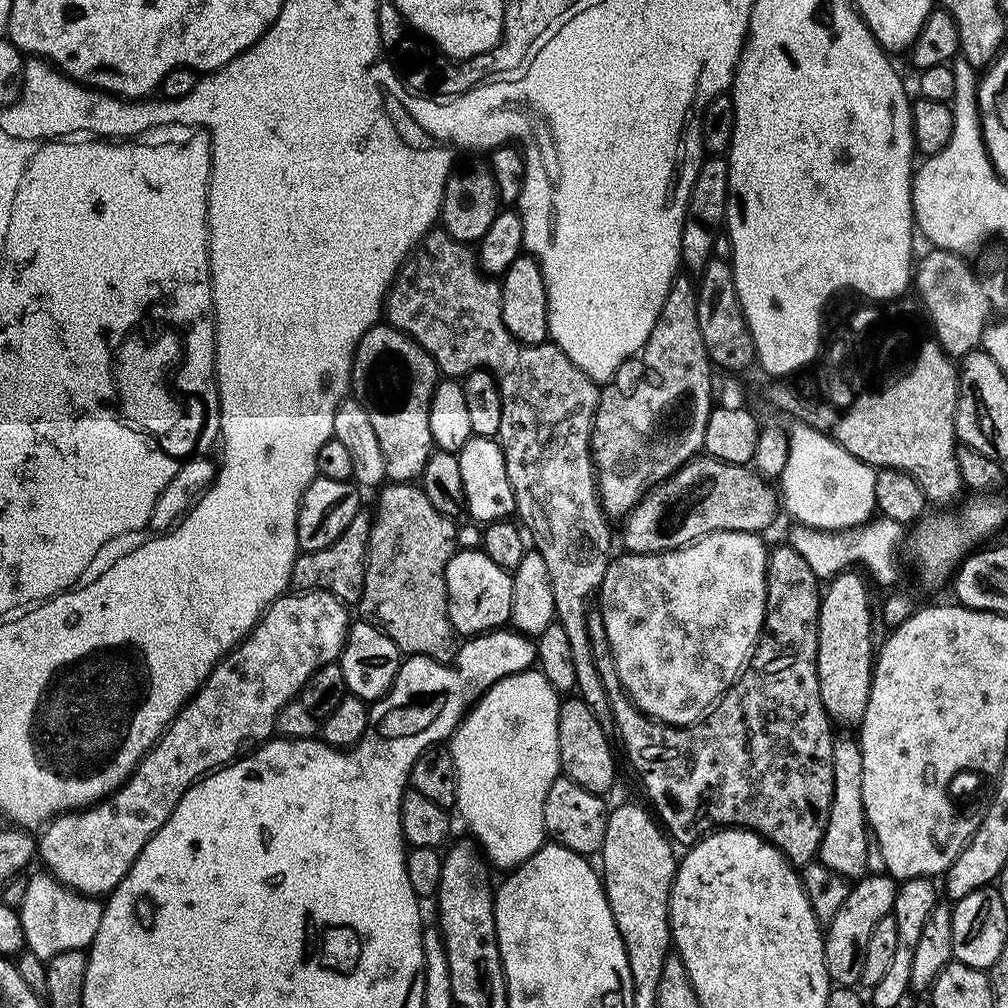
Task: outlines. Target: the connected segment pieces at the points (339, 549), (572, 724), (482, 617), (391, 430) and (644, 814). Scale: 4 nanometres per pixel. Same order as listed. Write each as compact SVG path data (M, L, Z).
M361 510L354 514L354 522L350 522L348 529L333 544L322 550L300 552L292 567L291 587L296 592L328 592L331 596L346 597L349 605L359 605L366 582L368 539L371 529L372 520L369 513L367 516L367 511Z
M576 694L561 699L558 710L558 746L560 771L563 775L578 782L578 786L586 790L608 794L616 780L616 756L612 753L612 744L595 710L586 701L579 700Z
M457 550L446 566L448 617L452 629L461 637L495 632L512 620L512 577L509 569L494 562L483 550Z
M378 322L370 330L366 330L366 334L358 342L356 353L352 359L352 388L354 389L354 399L363 406L367 416L370 417L370 423L374 426L374 434L378 438L378 447L382 450L382 458L386 462L386 477L393 484L410 484L421 479L423 471L426 470L427 460L434 451L432 443L432 435L430 434L430 402L432 395L438 383L438 369L434 358L429 352L420 347L417 340L412 340L405 332L400 332L397 328L392 327L387 322Z
M620 804L609 811L606 838L598 853L598 864L600 860L604 893L624 943L632 989L637 994L655 994L658 982L662 982L662 966L666 966L666 958L673 947L668 899L676 877L678 856L672 853L674 844L667 831L645 808L640 804Z

